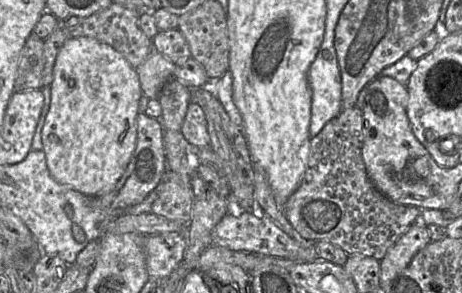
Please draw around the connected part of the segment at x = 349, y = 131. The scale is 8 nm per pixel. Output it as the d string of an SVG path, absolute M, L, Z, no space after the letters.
M354 106L350 109L342 110L335 118L330 120L322 131L310 140L310 150L306 171L298 189L289 197L287 202L282 207L282 212L289 221L295 231L301 236L304 242L317 242L324 240L331 244L340 247L348 255L364 255L373 257L381 261L389 248L391 248L398 238L403 235L416 221L421 219L421 210L416 206L401 205L391 201L383 195L370 180L362 156L362 149L364 144L364 118L363 110Z

